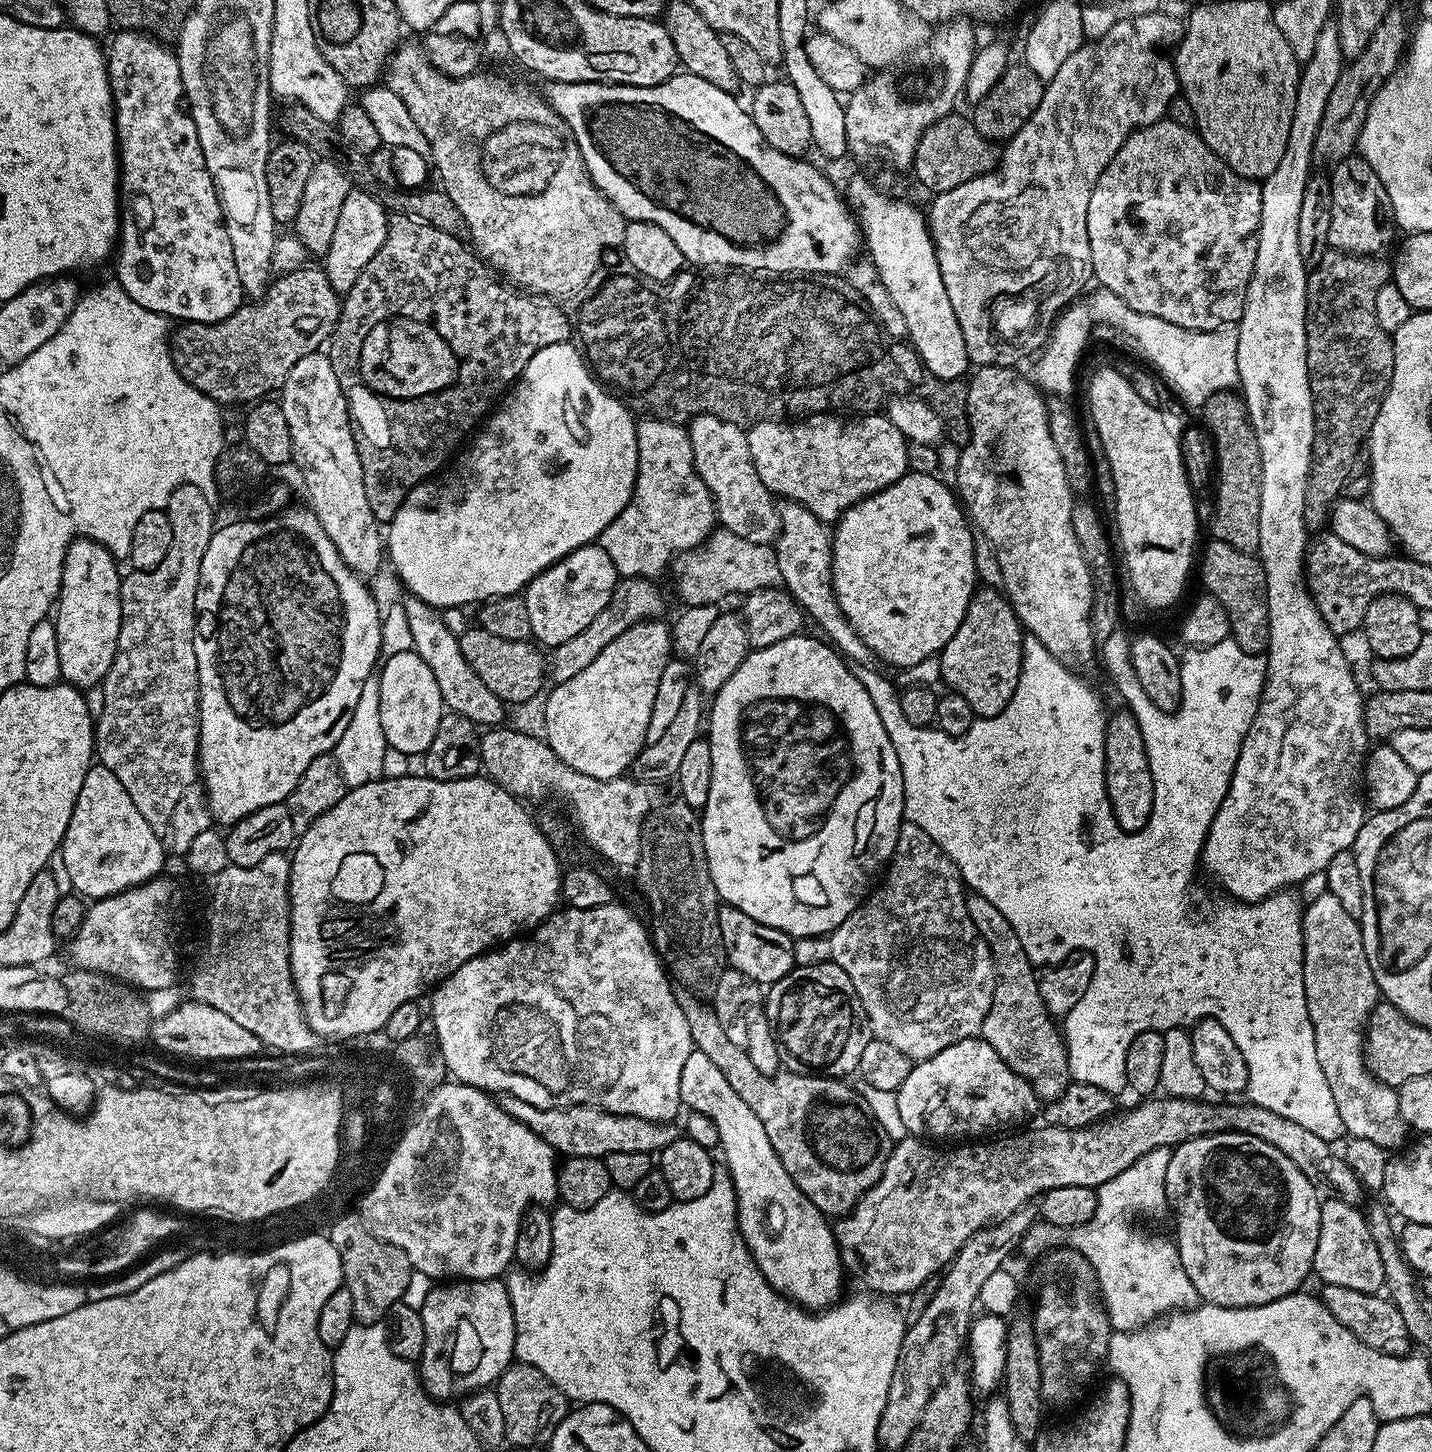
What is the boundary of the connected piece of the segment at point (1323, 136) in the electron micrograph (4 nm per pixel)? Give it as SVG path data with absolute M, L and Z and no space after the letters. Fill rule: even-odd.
M1399 6L1389 8L1386 18L1378 22L1378 30L1374 30L1370 46L1366 46L1366 50L1362 50L1362 54L1358 54L1358 58L1345 67L1338 82L1334 82L1334 90L1330 90L1330 102L1326 102L1326 114L1322 114L1322 126L1318 126L1318 134L1314 138L1312 155L1317 161L1325 160L1328 166L1335 166L1353 155L1372 99L1380 95L1385 85L1397 75L1396 67L1399 64L1401 67L1406 43L1410 38L1407 28L1408 20L1403 10Z

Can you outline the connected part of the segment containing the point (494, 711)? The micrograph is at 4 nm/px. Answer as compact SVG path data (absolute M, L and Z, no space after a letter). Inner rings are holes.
M408 594L405 597L402 603L406 610L406 622L410 622L412 647L434 673L438 694L442 694L445 709L462 714L462 718L470 718L470 722L477 726L503 725L506 705L496 697L494 690L490 690L490 686L486 686L486 682L482 682L482 678L478 678L478 674L474 674L470 662L466 662L462 654L457 633L452 633L451 626L439 616L441 613L435 607L414 595Z

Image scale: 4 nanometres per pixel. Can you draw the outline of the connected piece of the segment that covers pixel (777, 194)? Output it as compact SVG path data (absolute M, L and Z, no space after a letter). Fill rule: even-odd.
M675 74L669 77L668 80L662 82L660 85L655 85L652 88L639 88L636 85L626 85L626 84L610 84L610 83L600 83L598 81L588 81L588 82L564 82L564 81L554 81L547 85L548 89L543 89L542 95L545 100L548 101L548 105L552 108L553 113L562 121L565 128L571 132L574 139L578 142L578 150L582 154L584 159L584 165L586 170L590 174L590 178L594 182L594 186L598 186L598 190L609 200L609 202L616 207L624 215L625 221L631 222L634 220L645 220L646 222L654 222L658 226L662 226L662 230L666 230L666 234L670 234L670 238L674 238L674 242L678 246L678 250L682 250L685 261L689 265L692 264L726 264L728 268L737 268L740 270L750 270L746 268L757 268L757 273L760 274L836 274L841 271L853 259L852 251L856 247L861 247L862 235L861 230L857 225L857 219L850 211L848 205L845 203L845 197L841 195L838 191L836 193L836 188L815 168L812 164L807 164L807 159L797 158L794 156L787 156L782 154L778 150L774 150L774 146L770 146L766 142L766 138L762 138L762 134L758 130L758 126L754 126L752 117L750 115L749 109L744 108L735 100L735 95L732 92L727 92L722 90L718 86L710 86L710 82L706 82L706 78L698 78L697 76L690 76L687 74Z

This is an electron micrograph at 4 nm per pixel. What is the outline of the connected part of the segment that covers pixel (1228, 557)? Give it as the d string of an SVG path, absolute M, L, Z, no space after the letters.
M1212 538L1208 542L1205 548L1203 545L1198 560L1198 576L1200 572L1203 591L1222 602L1226 618L1230 618L1230 636L1238 646L1246 652L1263 653L1268 647L1268 599L1264 566L1255 555L1239 552L1224 541Z

